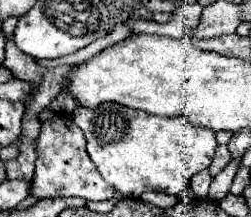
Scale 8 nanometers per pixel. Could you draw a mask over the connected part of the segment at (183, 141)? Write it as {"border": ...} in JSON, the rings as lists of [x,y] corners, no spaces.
{"border":[[[120,103],[76,107],[74,121],[84,131],[88,155],[104,181],[124,197],[140,197],[146,191],[162,191],[180,197],[192,175],[204,171],[214,157],[216,137],[206,127],[194,127],[186,117],[158,117]]]}

